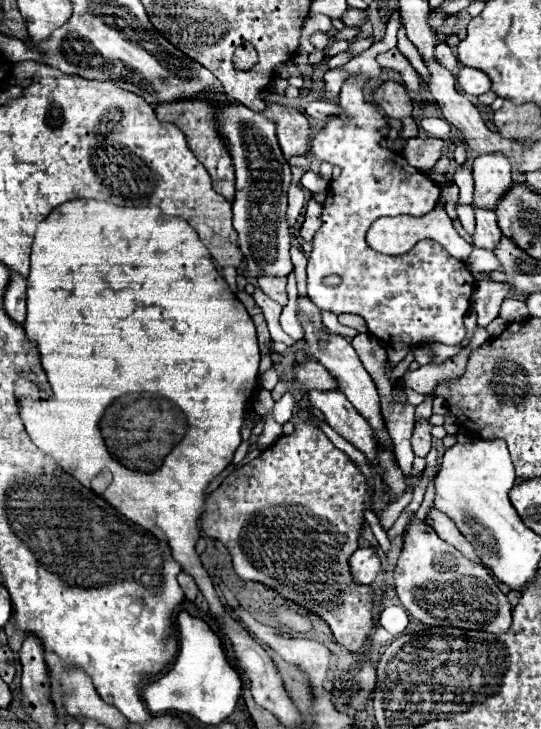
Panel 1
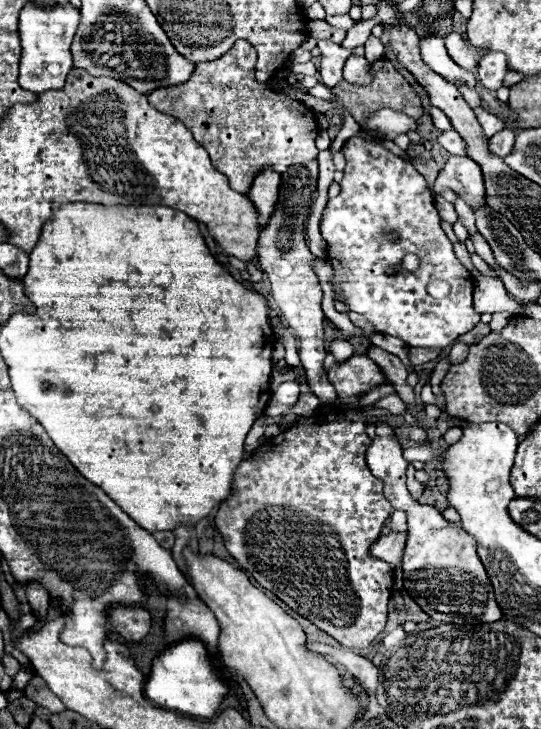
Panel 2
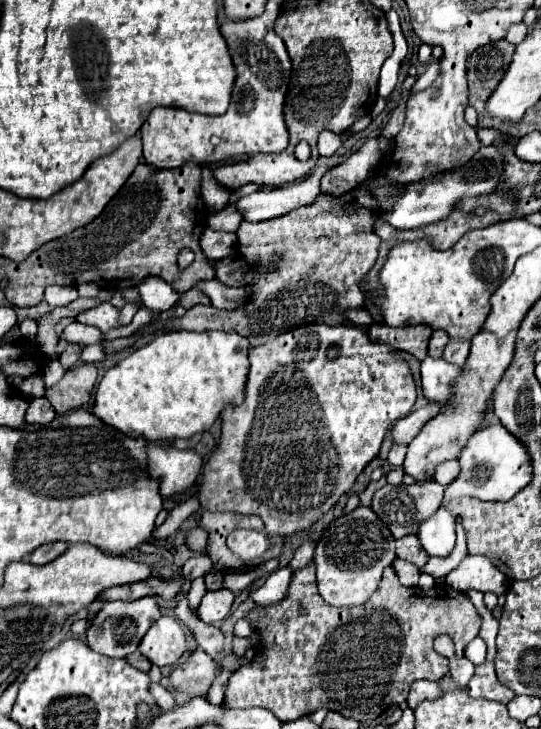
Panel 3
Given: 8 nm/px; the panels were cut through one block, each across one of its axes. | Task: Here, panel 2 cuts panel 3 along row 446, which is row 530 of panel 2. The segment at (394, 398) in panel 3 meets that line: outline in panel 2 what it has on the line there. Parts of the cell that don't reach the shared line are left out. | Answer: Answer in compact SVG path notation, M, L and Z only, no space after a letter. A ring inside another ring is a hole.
M344 410L340 412L344 414L344 420L334 420L338 414L336 412L328 412L328 422L320 422L320 424L298 424L274 438L268 438L248 460L240 462L240 466L234 470L232 474L232 490L230 496L220 504L216 516L214 516L214 526L216 530L222 534L224 538L224 546L228 548L228 552L234 556L234 560L264 588L272 590L284 604L288 604L294 612L298 612L300 616L308 618L312 624L316 624L320 630L324 630L326 634L330 634L332 638L336 638L342 646L348 648L368 648L376 636L384 630L386 626L386 616L388 616L388 600L390 600L390 588L394 584L394 576L392 576L392 566L388 562L382 560L374 560L368 556L370 546L378 540L380 530L386 522L386 518L394 512L394 508L390 506L390 502L384 498L382 494L382 482L378 478L374 478L366 466L366 450L372 444L372 440L366 436L366 424L364 424L364 414L356 412L356 410Z

